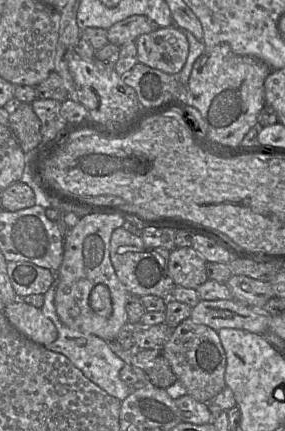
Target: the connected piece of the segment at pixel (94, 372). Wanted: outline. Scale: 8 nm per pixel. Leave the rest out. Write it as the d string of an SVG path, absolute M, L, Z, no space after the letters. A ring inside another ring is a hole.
M55 273L55 279L48 291L44 294L44 304L40 309L42 310L42 313L55 325L58 332L58 337L54 342L44 345L44 347L50 351L58 352L66 356L86 378L98 385L109 395L122 402L134 390L120 379L119 372L125 365L124 361L112 351L109 342L101 339L98 336L73 330L65 326L60 321L54 305L54 297L57 285L58 279L56 278Z

